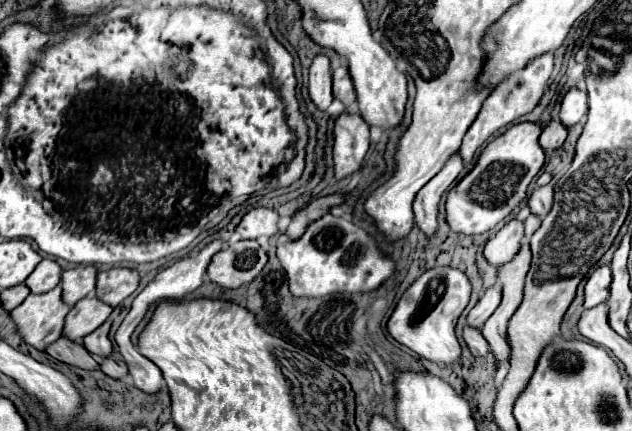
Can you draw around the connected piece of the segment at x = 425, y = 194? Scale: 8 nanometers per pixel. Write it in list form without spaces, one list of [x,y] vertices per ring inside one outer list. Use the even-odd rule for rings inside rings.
[[[452,156],[452,160],[442,168],[440,174],[432,178],[416,196],[414,200],[414,214],[416,214],[416,226],[426,238],[434,238],[438,232],[438,204],[442,196],[452,188],[456,178],[462,172],[462,160],[460,156]]]

